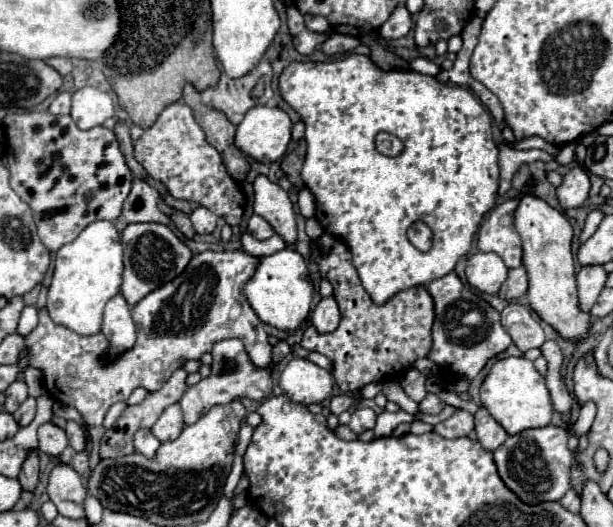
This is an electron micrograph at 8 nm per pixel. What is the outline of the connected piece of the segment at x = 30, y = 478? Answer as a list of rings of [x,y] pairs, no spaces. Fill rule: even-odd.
[[[30,449],[28,455],[26,455],[26,461],[22,465],[22,471],[18,475],[22,487],[26,491],[34,491],[36,483],[38,483],[38,463],[40,463],[40,457],[38,457],[38,451]]]

